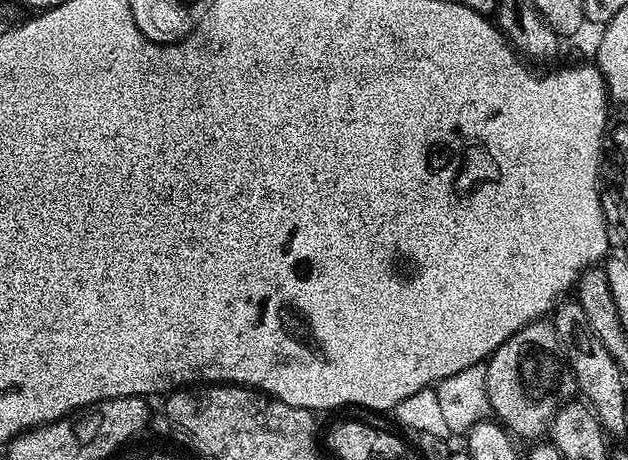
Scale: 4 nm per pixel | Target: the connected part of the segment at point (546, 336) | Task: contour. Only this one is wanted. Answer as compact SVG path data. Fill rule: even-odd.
M550 319L534 320L513 334L486 361L486 389L494 419L520 441L538 441L550 433L555 416L576 395L575 376Z

